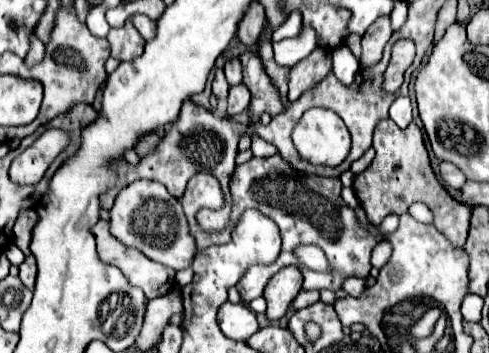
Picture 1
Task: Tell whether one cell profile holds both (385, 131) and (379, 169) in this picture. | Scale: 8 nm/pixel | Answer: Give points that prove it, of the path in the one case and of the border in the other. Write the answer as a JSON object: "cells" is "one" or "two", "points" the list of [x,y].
{"cells":"one","points":[[386,156]]}

